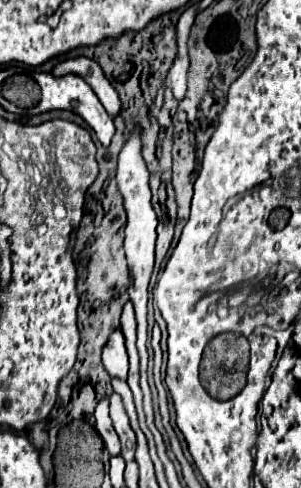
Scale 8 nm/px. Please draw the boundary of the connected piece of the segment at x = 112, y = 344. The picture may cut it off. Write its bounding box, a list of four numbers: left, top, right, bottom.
[103,329,129,379]

